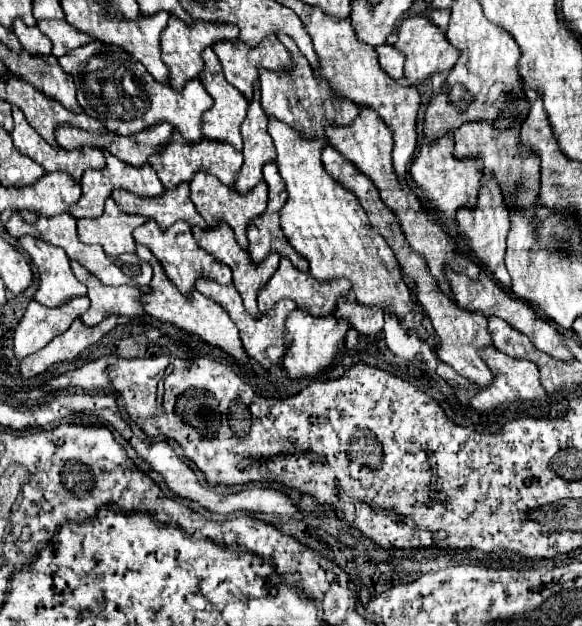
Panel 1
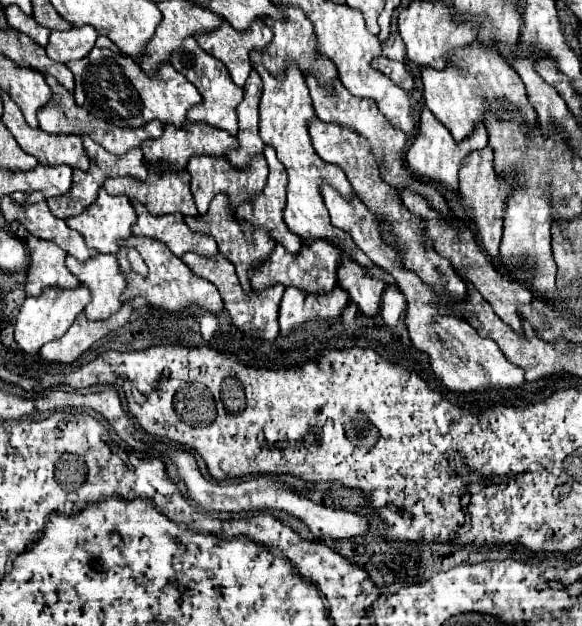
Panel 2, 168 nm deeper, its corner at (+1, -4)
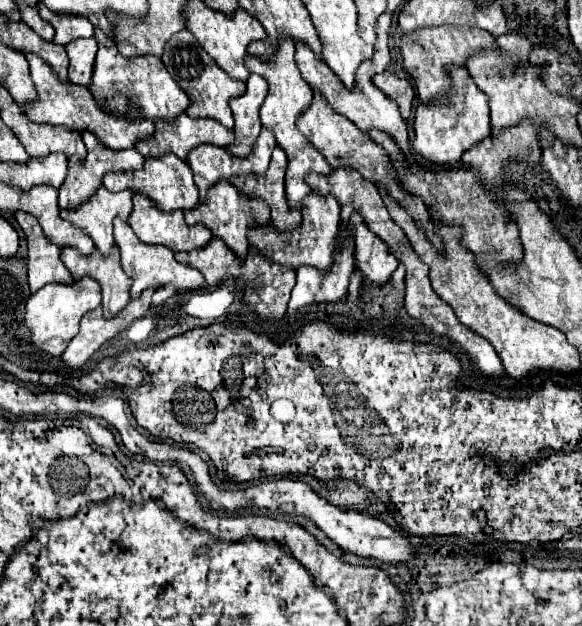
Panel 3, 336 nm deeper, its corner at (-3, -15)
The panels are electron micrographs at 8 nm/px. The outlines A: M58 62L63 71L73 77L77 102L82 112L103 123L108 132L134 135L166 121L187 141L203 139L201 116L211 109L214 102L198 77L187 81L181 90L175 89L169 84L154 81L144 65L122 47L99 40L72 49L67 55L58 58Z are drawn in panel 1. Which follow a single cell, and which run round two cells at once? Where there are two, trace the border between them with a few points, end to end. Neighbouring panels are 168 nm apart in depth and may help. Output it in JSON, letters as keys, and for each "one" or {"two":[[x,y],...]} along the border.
{"A":"one"}

